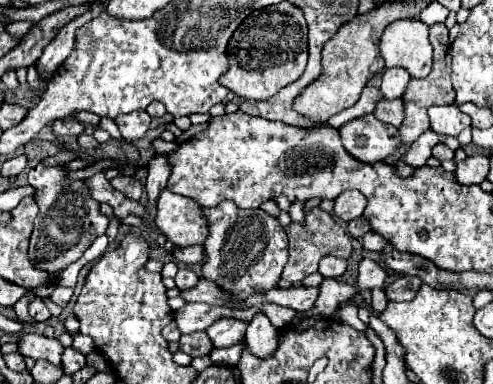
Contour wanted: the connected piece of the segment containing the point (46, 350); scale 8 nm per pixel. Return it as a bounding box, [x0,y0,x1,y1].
[17,332,63,364]

